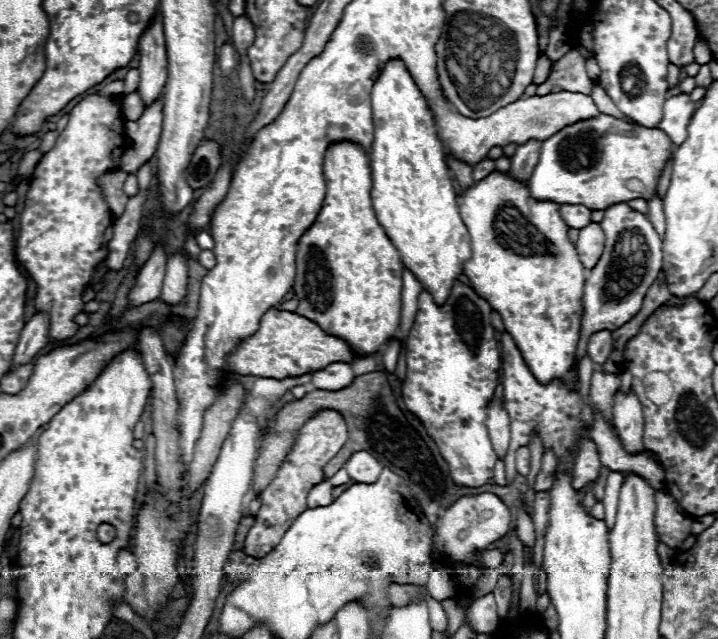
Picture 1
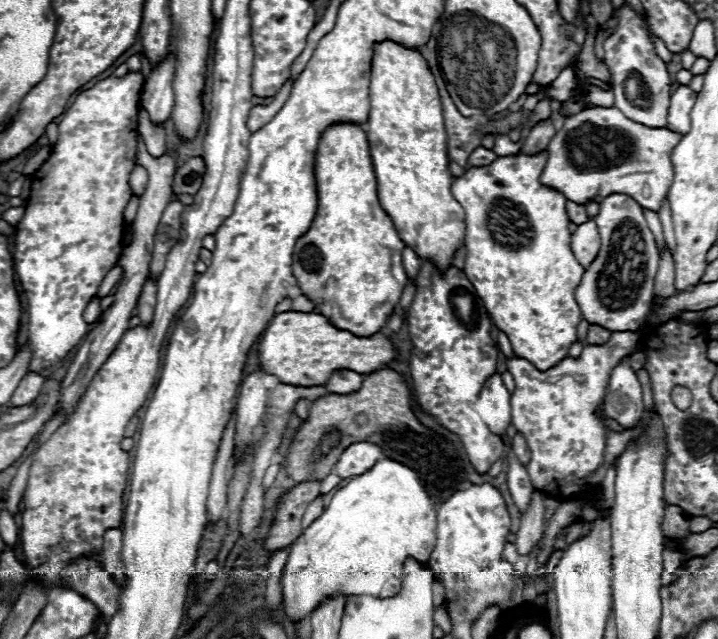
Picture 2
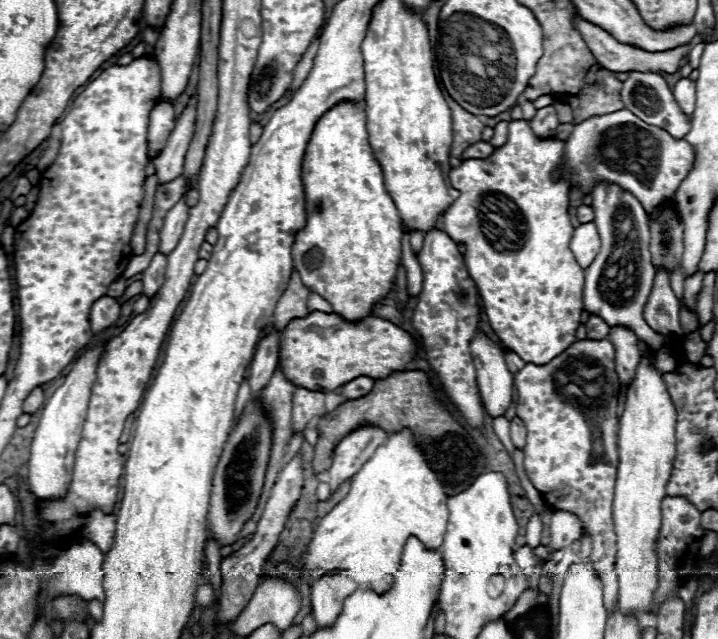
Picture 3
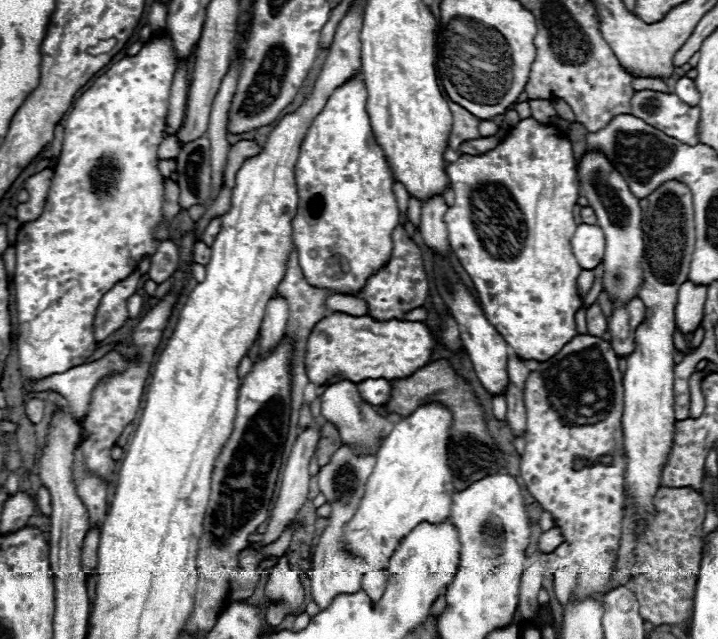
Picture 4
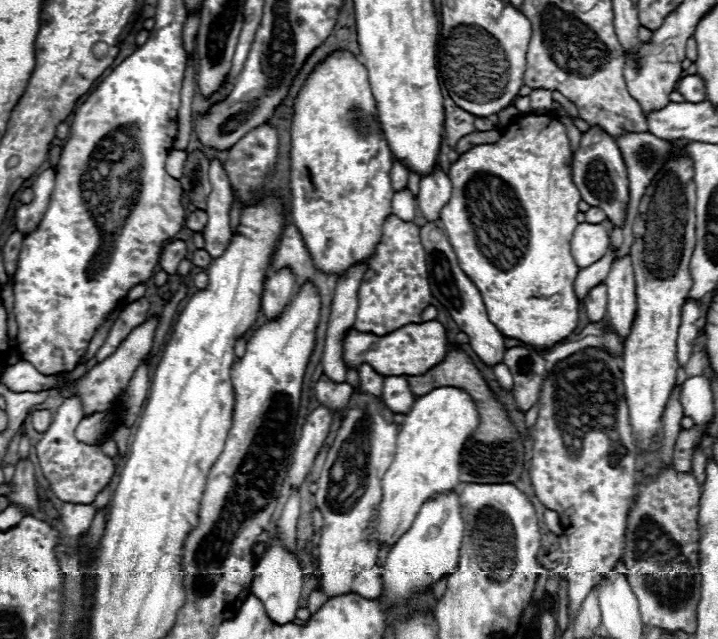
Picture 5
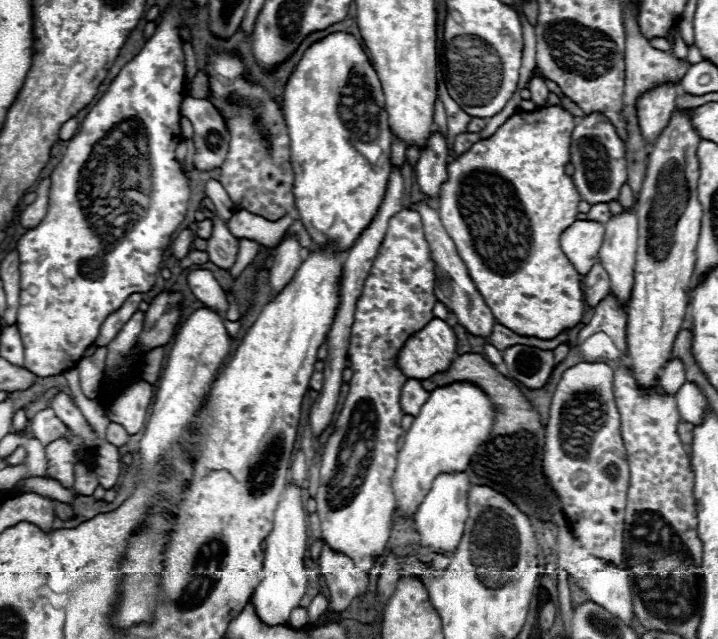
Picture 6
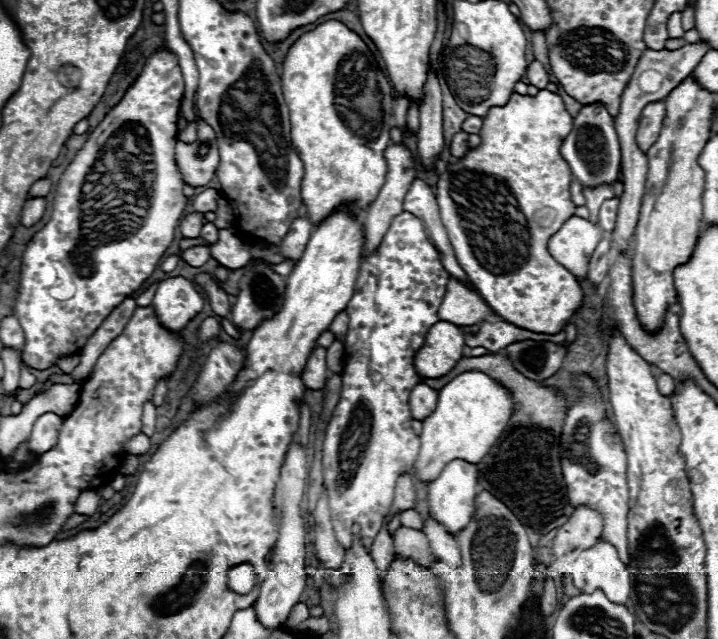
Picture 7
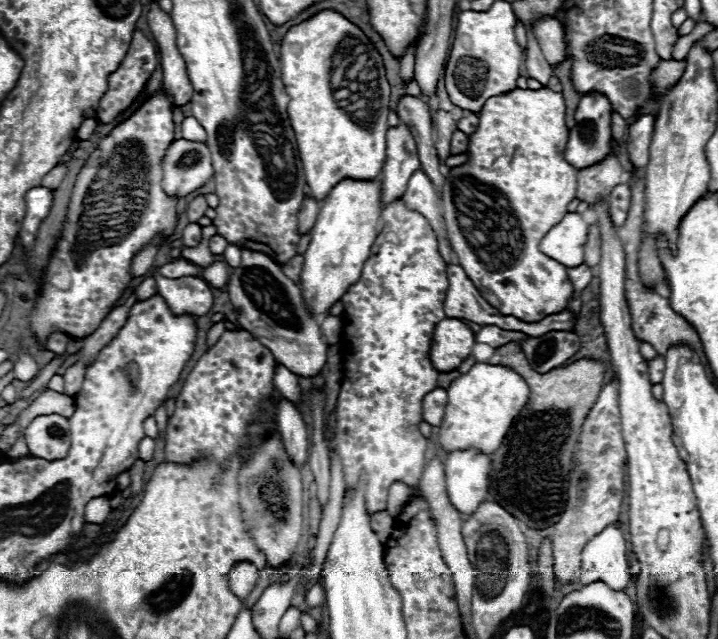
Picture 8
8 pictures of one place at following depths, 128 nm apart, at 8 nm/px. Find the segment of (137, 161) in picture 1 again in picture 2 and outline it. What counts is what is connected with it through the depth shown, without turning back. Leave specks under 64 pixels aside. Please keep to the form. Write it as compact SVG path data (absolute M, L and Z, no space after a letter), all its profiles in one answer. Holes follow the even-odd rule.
M170 54L156 70L150 72L140 98L140 106L148 112L154 124L166 122L174 106L174 90L172 90L174 66L172 64L174 64L174 58Z

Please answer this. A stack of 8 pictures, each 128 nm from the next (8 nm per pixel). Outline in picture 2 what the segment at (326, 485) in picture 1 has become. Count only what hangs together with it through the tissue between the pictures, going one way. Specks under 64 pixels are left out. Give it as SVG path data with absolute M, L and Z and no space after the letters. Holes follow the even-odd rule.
M320 494L316 500L312 500L312 504L308 504L308 508L306 508L306 512L304 512L304 518L302 518L302 530L312 522L312 520L316 520L320 514L322 514L322 510L324 510L324 494Z

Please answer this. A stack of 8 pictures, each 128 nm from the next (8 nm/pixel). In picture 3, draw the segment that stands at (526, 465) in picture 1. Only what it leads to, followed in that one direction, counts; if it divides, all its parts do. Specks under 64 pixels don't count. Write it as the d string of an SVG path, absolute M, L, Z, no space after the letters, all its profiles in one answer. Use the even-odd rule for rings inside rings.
M518 416L510 422L510 436L512 436L514 446L518 450L524 450L524 446L526 446L526 428L524 428L524 422Z

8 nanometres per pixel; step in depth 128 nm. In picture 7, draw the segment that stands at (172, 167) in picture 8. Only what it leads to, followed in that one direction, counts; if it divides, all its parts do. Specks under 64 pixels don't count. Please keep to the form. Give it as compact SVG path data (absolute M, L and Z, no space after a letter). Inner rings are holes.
M200 116L198 122L198 140L192 144L176 144L176 162L182 172L184 182L192 186L206 186L218 170L218 144L212 126L208 126Z

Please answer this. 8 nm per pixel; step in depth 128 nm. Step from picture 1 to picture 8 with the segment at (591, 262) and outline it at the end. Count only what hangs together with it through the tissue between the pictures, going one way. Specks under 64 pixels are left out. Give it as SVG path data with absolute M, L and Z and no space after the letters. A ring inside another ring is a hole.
M568 212L540 242L540 250L564 264L576 268L584 264L584 244L588 240L588 224L580 214Z

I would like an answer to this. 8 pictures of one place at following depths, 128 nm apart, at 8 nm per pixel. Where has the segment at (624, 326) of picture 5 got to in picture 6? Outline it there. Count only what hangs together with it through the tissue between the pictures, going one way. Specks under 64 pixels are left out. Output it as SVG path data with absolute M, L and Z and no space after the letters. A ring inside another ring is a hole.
M636 210L620 214L606 222L606 236L600 248L600 262L610 278L610 292L622 306L628 304L634 286L634 256L636 256L638 220Z

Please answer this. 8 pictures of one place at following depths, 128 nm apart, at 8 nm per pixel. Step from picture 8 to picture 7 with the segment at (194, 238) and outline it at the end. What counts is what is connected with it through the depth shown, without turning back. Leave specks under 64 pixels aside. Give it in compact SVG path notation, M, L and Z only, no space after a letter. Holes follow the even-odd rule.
M194 246L182 252L182 260L188 262L190 266L202 266L204 262L210 260L210 252L206 246Z

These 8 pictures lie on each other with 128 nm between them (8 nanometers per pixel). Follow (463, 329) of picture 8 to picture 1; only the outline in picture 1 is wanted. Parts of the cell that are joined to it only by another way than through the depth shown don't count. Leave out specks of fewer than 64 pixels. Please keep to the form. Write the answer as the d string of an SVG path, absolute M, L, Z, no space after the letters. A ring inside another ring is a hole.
M270 308L260 318L258 330L246 340L242 340L236 352L226 356L230 372L234 374L244 374L244 376L254 374L278 380L286 376L302 376L316 368L324 368L324 364L330 364L332 360L344 360L352 364L356 356L352 354L352 350L344 340L324 334L324 330L318 324L294 312L280 312L276 308Z

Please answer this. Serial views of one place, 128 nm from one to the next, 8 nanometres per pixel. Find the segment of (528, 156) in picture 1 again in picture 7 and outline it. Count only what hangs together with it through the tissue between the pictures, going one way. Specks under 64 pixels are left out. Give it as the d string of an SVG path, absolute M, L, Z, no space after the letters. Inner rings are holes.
M536 60L528 64L526 78L528 78L528 82L530 82L532 86L536 86L538 90L544 90L546 84L548 84L548 74L546 74L546 70L542 68L542 64L536 62Z

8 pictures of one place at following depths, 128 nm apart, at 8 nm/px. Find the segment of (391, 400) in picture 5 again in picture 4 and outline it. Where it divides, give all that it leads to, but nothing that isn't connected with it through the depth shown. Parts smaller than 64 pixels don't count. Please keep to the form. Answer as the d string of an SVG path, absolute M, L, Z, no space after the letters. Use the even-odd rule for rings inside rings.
M368 378L368 380L362 380L356 384L358 386L358 392L360 396L374 404L374 406L380 406L380 404L386 404L388 398L390 398L390 392L392 392L392 386L390 386L390 380L384 380L384 378Z

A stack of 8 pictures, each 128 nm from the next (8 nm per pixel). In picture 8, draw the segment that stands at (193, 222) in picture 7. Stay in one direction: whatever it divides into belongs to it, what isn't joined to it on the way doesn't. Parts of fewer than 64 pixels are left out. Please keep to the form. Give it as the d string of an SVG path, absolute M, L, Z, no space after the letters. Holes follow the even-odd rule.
M196 196L196 198L188 204L188 210L186 210L188 222L198 222L198 220L204 216L206 208L208 208L208 204L206 204L204 196Z

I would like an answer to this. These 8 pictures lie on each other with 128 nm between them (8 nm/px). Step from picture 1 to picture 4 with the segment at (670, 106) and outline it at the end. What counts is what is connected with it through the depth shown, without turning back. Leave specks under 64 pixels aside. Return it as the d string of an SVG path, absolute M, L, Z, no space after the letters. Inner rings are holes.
M686 76L676 82L674 94L676 94L684 104L688 104L688 106L696 106L696 104L700 102L700 94L698 94L698 90L696 90L694 80L690 80L690 78L686 78Z

